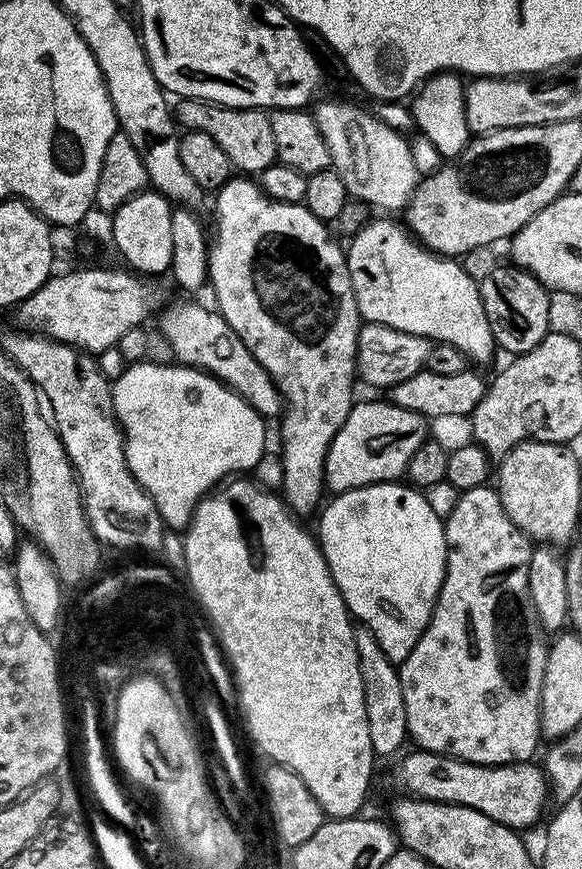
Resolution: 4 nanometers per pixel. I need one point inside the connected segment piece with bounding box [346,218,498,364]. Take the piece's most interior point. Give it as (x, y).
(397, 282)

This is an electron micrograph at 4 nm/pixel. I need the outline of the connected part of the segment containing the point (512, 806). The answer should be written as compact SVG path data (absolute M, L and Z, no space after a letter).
M412 750L409 756L403 756L395 761L396 776L409 797L470 806L496 824L505 824L513 830L530 827L539 818L544 803L550 800L550 781L536 762L471 764L423 750Z

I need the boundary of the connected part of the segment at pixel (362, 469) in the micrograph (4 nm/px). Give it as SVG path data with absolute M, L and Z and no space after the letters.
M384 400L353 403L346 422L328 447L324 483L333 493L339 494L352 488L365 488L367 484L399 481L408 471L414 450L418 450L429 436L429 421L421 413L402 409Z

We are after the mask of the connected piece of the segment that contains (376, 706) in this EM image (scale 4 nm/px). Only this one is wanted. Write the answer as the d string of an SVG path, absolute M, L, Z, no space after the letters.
M360 626L356 628L358 670L362 670L362 690L366 694L366 727L370 730L370 746L377 757L395 757L404 740L409 739L406 726L406 698L402 698L402 682L397 665L378 646L374 634Z

